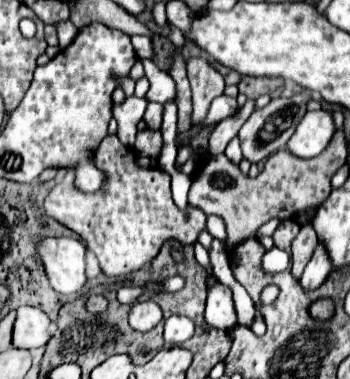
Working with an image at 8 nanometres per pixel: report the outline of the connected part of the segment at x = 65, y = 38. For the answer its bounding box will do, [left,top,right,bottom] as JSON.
[56,20,78,50]

